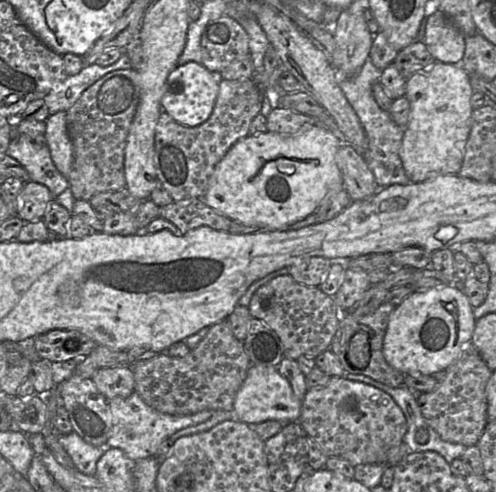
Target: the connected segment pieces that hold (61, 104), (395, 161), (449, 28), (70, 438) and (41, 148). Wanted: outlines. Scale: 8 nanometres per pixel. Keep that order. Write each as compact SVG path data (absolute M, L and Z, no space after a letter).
M125 52L117 62L109 66L100 66L96 63L85 65L78 74L68 75L43 98L48 106L49 114L68 111L88 87L106 74L116 70L131 68L130 58Z
M368 57L361 69L353 76L340 76L337 72L337 83L346 99L357 114L368 138L368 148L362 155L371 169L379 187L388 187L410 183L400 159L399 151L404 136L404 128L397 125L391 118L389 111L383 111L375 101L372 86L380 83L382 70L378 69Z
M437 9L426 18L423 40L435 61L457 64L465 52L465 36L453 21Z
M75 431L59 435L59 442L72 459L75 468L88 476L96 476L97 463L110 448L91 445Z
M18 133L6 154L26 169L30 181L46 186L54 199L67 194L69 181L57 170L47 145L35 144L26 134Z

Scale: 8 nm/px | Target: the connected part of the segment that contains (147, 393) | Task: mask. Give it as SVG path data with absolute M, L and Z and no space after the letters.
M223 320L210 326L205 337L184 357L171 357L164 353L135 362L132 366L134 391L151 408L165 414L232 411L236 393L251 365L243 341L235 338L229 322Z

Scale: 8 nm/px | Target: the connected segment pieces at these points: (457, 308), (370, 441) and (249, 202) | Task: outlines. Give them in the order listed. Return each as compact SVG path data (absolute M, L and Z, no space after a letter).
M438 285L425 291L414 291L390 314L383 342L384 358L390 366L403 374L432 375L443 371L471 343L475 323L473 307L461 288L455 285Z
M332 376L326 386L307 391L298 422L325 455L346 459L354 467L386 464L388 451L403 443L407 432L405 415L389 394L342 376Z
M313 126L302 134L264 132L238 140L216 164L202 197L210 208L245 226L262 231L286 231L287 228L315 213L329 190L344 189L335 155L340 147L336 136L322 126Z

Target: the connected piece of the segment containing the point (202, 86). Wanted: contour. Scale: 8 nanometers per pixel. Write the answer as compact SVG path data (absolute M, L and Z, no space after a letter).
M188 62L175 67L169 74L161 104L162 111L169 114L176 122L188 127L196 127L211 116L219 91L216 75L202 64Z

